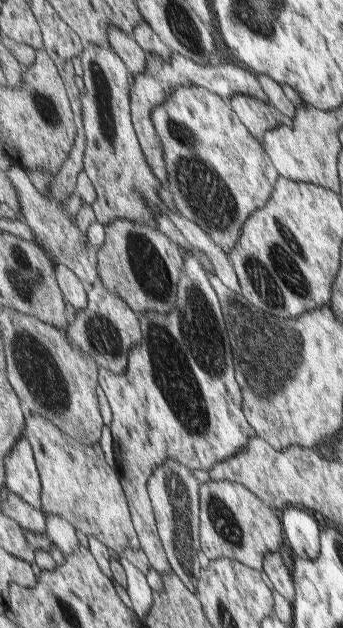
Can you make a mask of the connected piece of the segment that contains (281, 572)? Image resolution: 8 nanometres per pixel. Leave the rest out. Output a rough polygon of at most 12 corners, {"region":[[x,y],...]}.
{"region":[[270,553],[263,570],[274,590],[290,603],[296,599],[294,565],[286,553]]}

